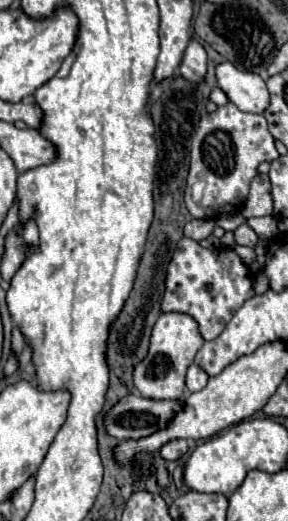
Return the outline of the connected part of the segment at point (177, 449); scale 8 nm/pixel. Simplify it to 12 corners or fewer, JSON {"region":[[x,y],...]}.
{"region":[[173,439],[161,447],[161,457],[177,461],[187,453],[185,439]]}

